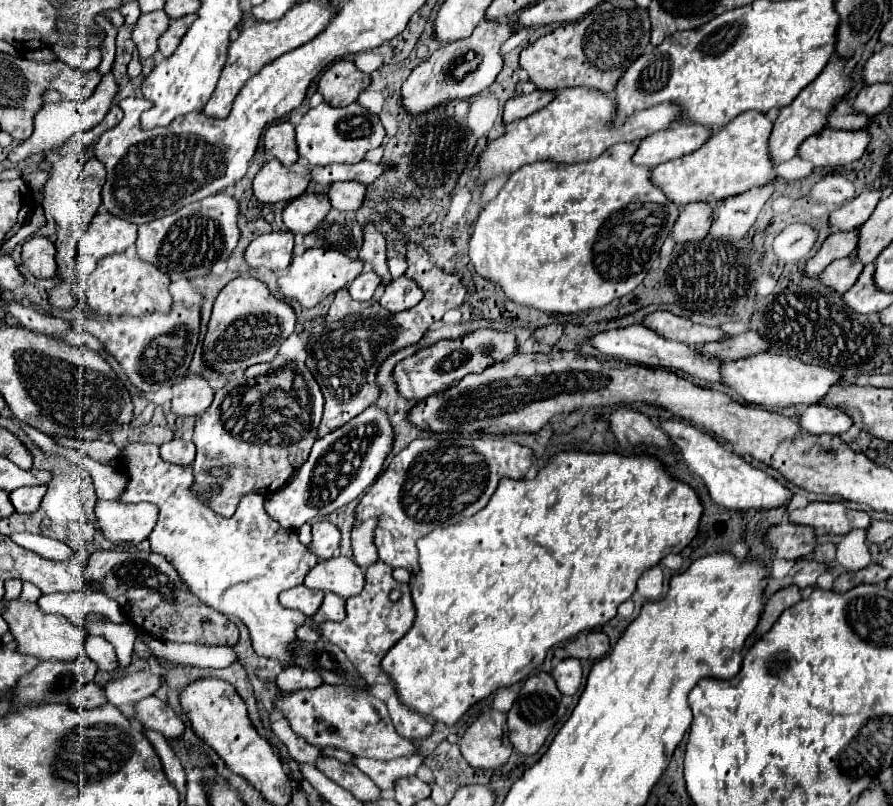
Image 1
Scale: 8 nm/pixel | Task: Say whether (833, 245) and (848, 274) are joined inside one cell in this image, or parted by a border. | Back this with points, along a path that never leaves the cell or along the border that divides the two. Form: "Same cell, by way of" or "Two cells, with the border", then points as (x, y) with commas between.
Two cells, with the border (819, 276), (832, 262), (840, 260), (840, 258), (847, 258), (848, 256), (857, 253)

